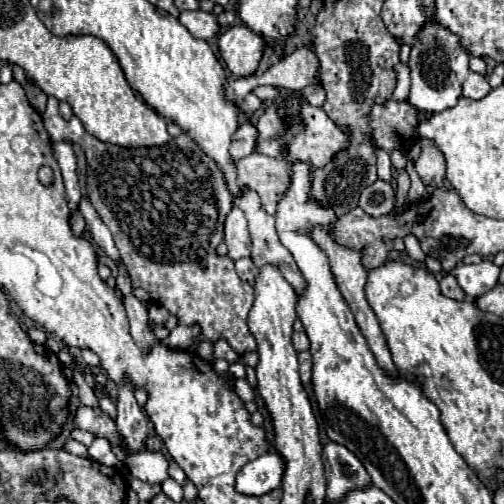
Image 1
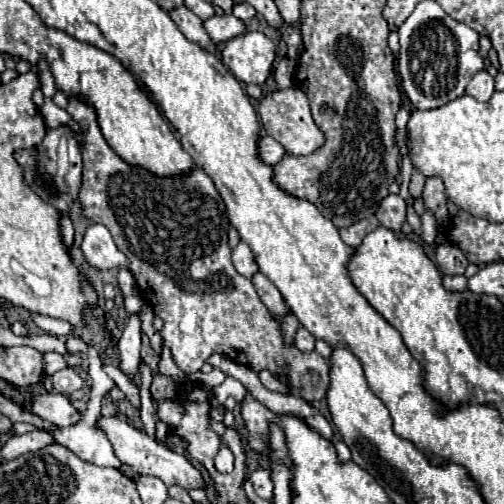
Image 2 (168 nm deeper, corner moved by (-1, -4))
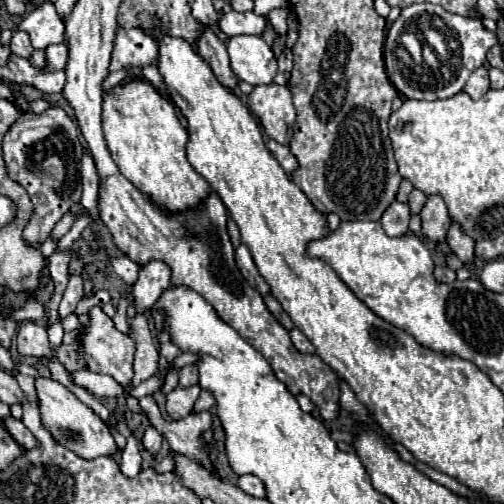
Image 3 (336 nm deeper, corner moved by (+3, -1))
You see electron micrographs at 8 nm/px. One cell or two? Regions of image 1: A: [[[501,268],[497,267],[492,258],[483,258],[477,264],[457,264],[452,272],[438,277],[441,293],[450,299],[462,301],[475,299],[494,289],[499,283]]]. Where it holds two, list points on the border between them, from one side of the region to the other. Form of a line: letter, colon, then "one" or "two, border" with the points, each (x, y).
A: two, border (451, 272), (459, 285), (467, 298)

